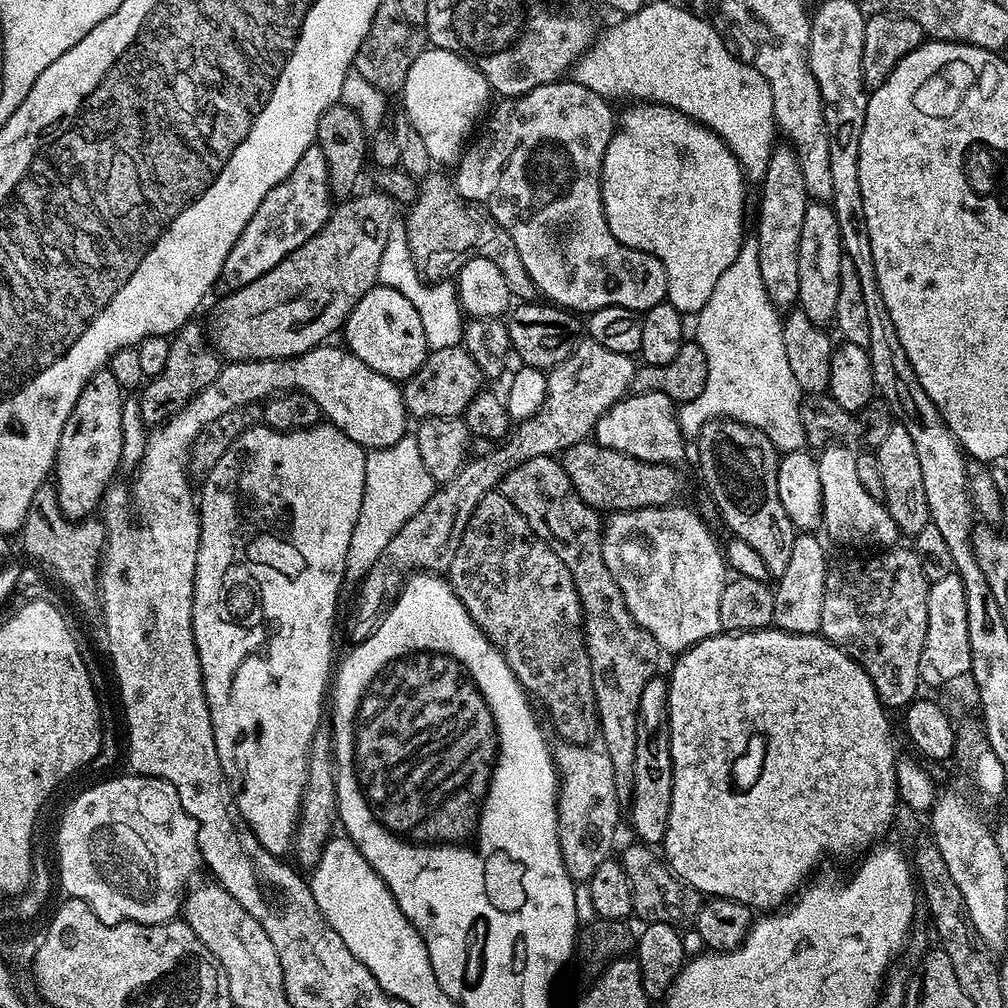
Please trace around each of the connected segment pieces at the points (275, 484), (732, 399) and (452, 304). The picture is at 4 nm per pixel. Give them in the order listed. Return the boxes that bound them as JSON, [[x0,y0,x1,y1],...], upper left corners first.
[[192,422,366,857],[679,239,806,453],[378,243,464,351]]

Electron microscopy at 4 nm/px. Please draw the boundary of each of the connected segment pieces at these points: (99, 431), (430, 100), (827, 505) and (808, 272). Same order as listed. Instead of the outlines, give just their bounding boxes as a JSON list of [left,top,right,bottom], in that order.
[[54,370,126,520],[402,46,490,166],[817,443,900,547],[798,202,844,326]]

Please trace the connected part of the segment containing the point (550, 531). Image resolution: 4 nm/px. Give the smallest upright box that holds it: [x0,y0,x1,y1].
[498,456,662,802]

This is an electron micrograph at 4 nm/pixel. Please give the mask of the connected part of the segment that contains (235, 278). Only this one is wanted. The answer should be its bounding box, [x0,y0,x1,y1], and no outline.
[220,146,334,290]

